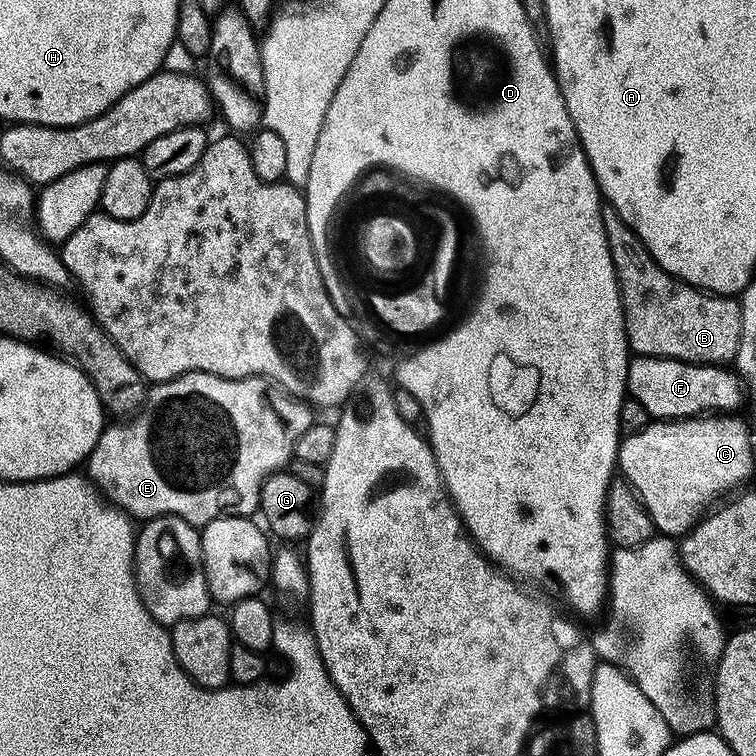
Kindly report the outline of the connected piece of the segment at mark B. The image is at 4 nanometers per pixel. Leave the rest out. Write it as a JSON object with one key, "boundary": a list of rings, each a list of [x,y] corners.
{"boundary":[[[602,207],[602,222],[616,267],[616,280],[620,284],[620,304],[624,307],[629,349],[637,356],[663,356],[691,364],[731,365],[742,338],[739,299],[702,292],[662,270],[615,208]]]}

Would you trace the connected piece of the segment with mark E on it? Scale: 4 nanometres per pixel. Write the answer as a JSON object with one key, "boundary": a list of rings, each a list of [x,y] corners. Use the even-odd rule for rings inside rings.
{"boundary":[[[187,372],[170,382],[151,385],[147,389],[144,403],[135,415],[131,418],[121,419],[119,422],[112,422],[116,424],[109,423],[105,427],[86,461],[86,469],[88,468],[86,476],[109,504],[115,504],[117,508],[127,512],[129,516],[140,522],[153,520],[156,516],[177,516],[191,524],[203,526],[220,516],[251,517],[260,507],[260,491],[264,483],[276,472],[289,467],[288,459],[290,461],[293,459],[298,438],[302,438],[302,434],[306,434],[306,430],[314,423],[312,412],[313,409],[304,401],[288,395],[283,388],[276,387],[271,380],[265,380],[262,376],[247,376],[241,380],[227,380],[221,376],[206,374],[205,372]]]}

